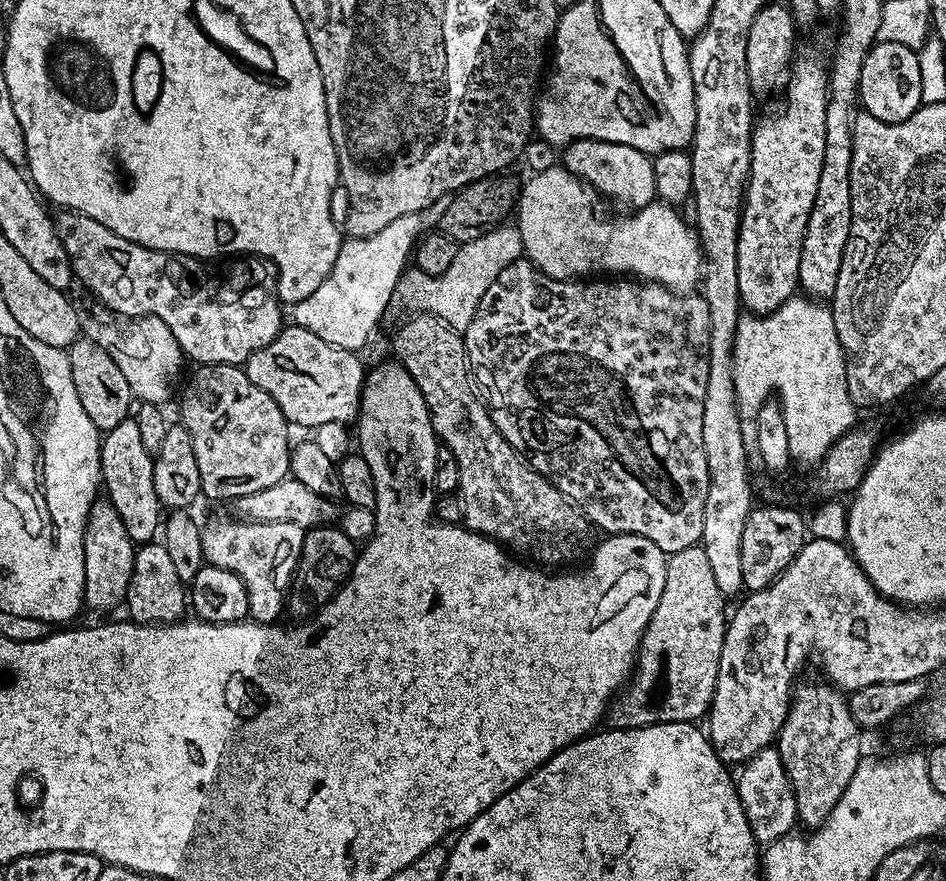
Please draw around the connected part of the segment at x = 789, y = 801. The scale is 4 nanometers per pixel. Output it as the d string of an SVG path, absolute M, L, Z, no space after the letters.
M772 746L762 749L744 761L739 772L735 777L736 792L740 795L744 813L748 816L752 833L756 835L757 841L767 846L772 841L789 835L795 829L792 827L797 827L798 824L796 799L779 751Z

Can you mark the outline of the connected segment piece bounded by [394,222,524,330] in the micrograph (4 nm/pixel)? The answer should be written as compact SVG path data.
M505 222L491 230L485 231L475 240L466 240L460 244L454 262L450 262L450 270L440 276L432 276L412 266L405 270L397 283L395 303L409 308L412 314L427 314L444 320L450 327L463 330L470 326L474 314L478 310L478 302L482 302L482 294L490 290L490 286L515 260L521 259L524 243L519 227Z

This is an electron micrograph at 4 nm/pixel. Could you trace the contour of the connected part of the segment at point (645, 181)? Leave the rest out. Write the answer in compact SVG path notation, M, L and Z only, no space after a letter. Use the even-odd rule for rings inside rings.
M573 140L563 152L563 167L579 176L585 184L592 185L601 197L613 196L618 203L629 204L632 210L645 208L657 199L652 160L645 153L601 140Z

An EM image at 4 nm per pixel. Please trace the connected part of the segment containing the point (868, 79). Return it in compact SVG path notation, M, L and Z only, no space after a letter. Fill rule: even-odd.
M901 42L874 43L862 62L859 103L863 111L891 124L902 122L917 112L922 107L922 74L918 52L908 49Z

